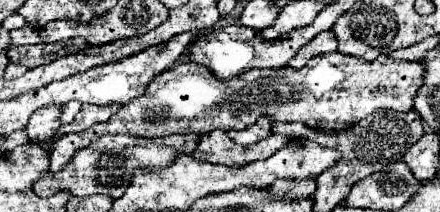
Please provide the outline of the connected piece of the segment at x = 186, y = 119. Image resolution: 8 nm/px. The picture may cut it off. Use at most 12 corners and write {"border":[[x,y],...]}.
{"border":[[343,53],[219,81],[177,63],[111,121],[53,143],[51,171],[101,135],[323,131],[409,111],[423,63]]}

